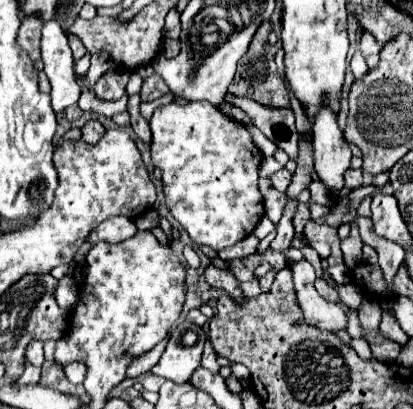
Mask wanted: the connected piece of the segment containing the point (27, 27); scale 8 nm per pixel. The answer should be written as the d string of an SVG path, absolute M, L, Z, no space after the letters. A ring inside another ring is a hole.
M22 16L20 32L16 36L16 42L20 42L20 48L24 48L34 62L36 72L42 72L42 60L40 60L40 32L44 28L44 20L38 16Z

